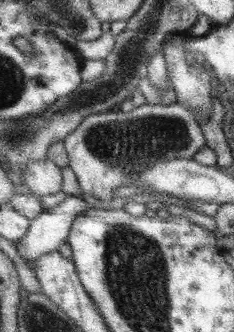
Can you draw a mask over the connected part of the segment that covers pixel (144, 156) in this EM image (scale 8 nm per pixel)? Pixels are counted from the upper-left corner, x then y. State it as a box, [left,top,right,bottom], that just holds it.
[62,103,205,200]

